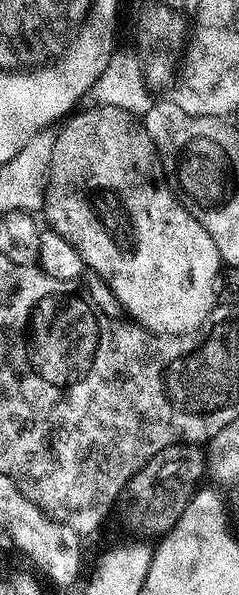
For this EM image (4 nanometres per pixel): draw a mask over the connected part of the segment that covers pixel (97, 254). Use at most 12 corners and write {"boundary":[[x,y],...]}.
{"boundary":[[132,112],[55,132],[47,226],[127,318],[191,335],[210,233]]}

